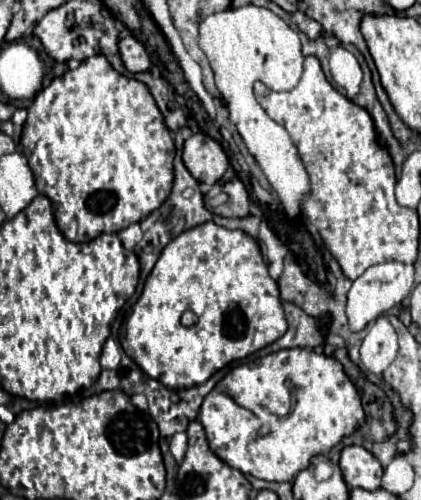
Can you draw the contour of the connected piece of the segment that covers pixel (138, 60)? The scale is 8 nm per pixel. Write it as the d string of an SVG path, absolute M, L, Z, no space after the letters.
M133 36L121 38L119 40L119 50L121 50L123 64L125 64L125 68L129 72L139 74L139 72L147 72L149 70L151 60L149 60L149 54L147 54L145 46L139 40L135 40Z

